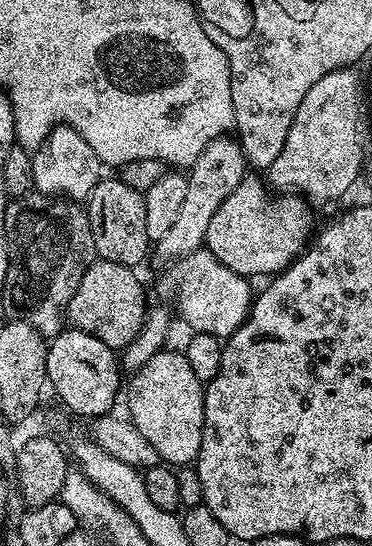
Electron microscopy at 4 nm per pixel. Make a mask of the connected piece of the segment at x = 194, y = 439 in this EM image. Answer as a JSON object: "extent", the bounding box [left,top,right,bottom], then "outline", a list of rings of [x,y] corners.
{"extent":[128,348,205,468],"outline":[[[166,348],[137,369],[128,379],[129,421],[143,432],[151,448],[159,452],[162,463],[180,468],[196,463],[197,453],[203,444],[205,427],[205,386],[195,376],[180,349]]]}

